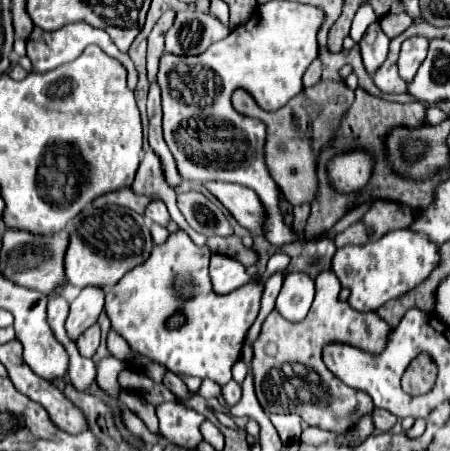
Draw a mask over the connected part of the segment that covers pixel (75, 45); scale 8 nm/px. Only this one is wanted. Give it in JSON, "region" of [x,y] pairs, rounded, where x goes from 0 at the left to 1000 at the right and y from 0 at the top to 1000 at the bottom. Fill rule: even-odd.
{"region":[[[178,49],[178,53],[142,58],[138,67],[124,67],[124,71],[102,71],[102,67],[84,62],[84,58],[76,58],[71,71],[67,71],[67,80],[58,84],[58,106],[62,106],[62,129],[67,129],[67,137],[71,137],[71,155],[76,155],[76,160],[89,160],[89,164],[93,164],[93,160],[111,160],[111,155],[120,155],[120,151],[129,151],[129,146],[138,146],[138,142],[160,137],[160,133],[173,129],[173,124],[187,115],[187,106],[200,102],[200,98],[218,98],[240,124],[267,133],[267,137],[280,146],[280,155],[284,155],[284,164],[289,164],[284,195],[298,200],[302,186],[307,186],[307,155],[298,151],[289,124],[276,120],[276,115],[267,115],[267,111],[258,106],[258,98],[244,89],[244,80],[240,80],[231,67],[204,62],[204,58],[196,58],[196,53],[182,53],[182,49]]]}

